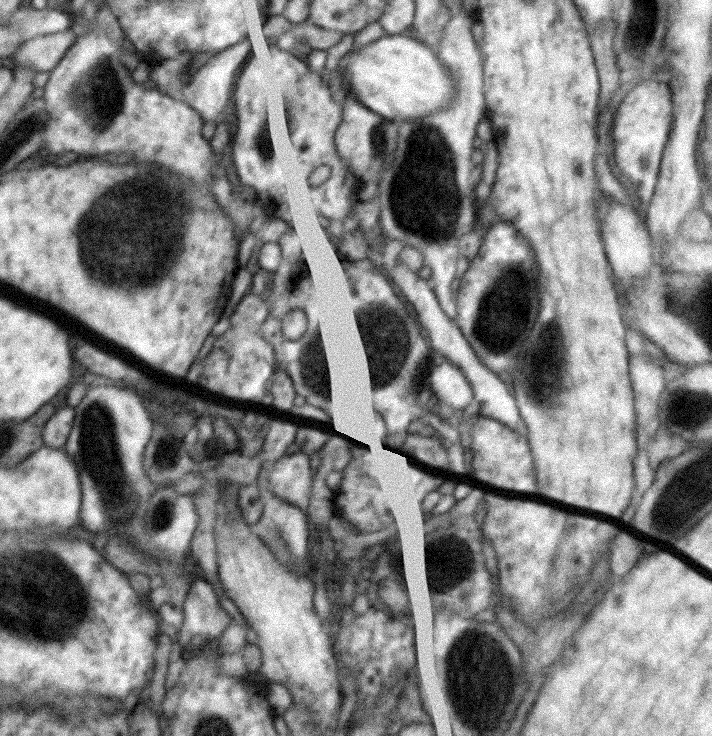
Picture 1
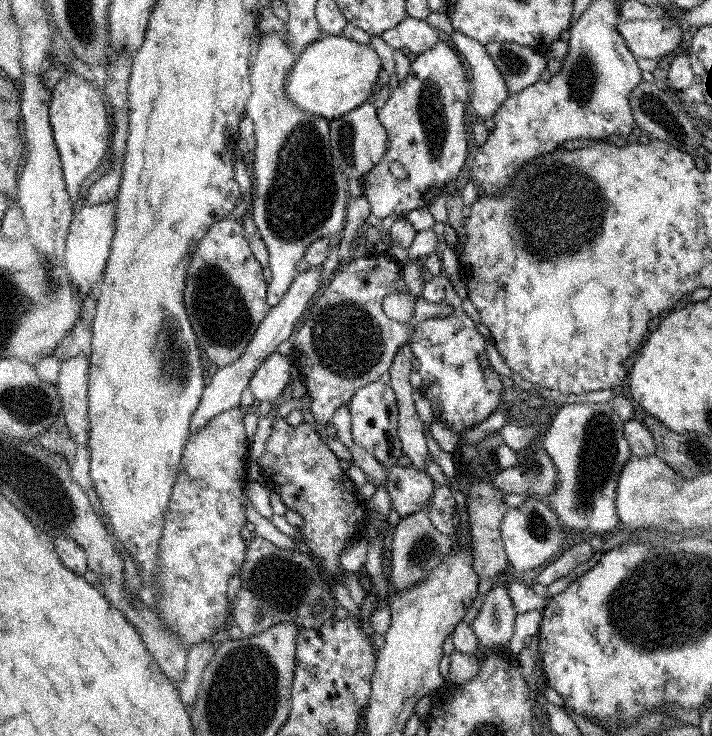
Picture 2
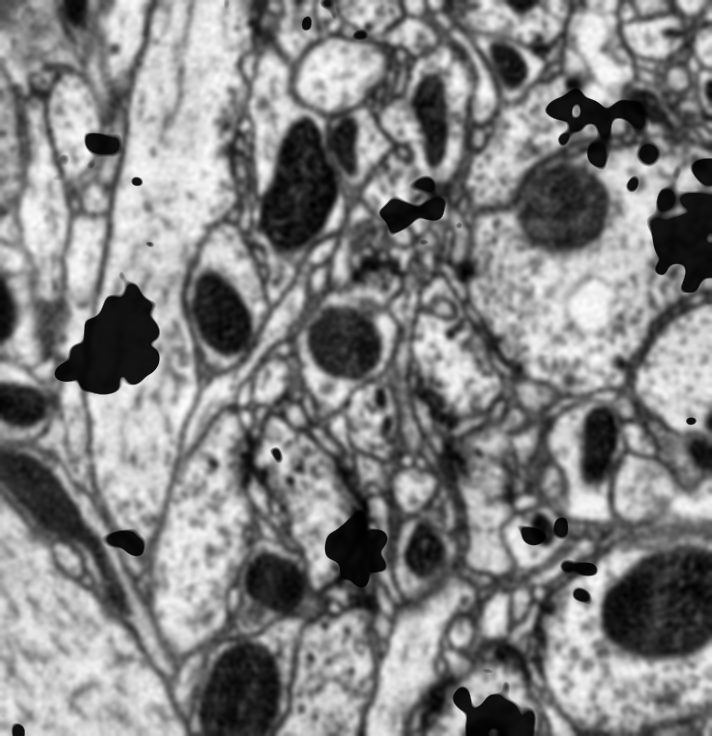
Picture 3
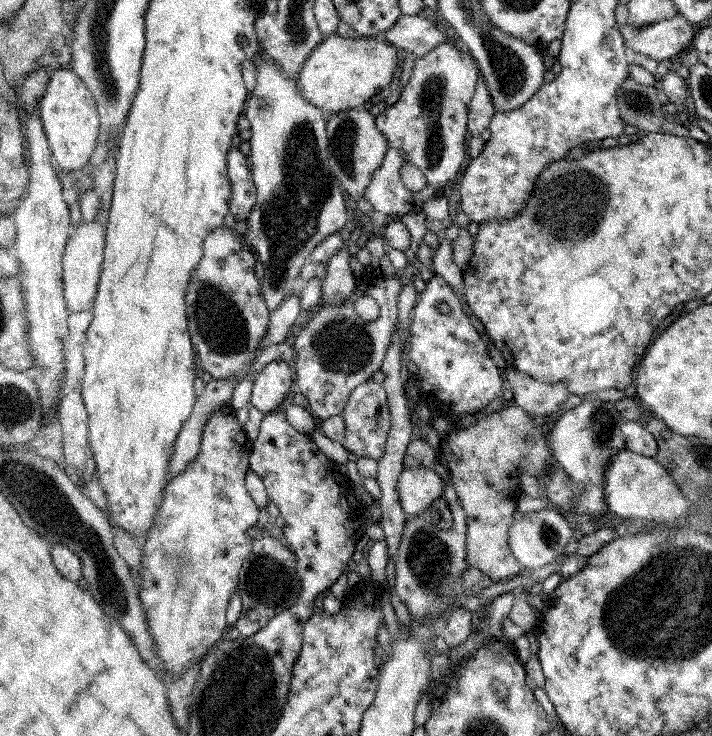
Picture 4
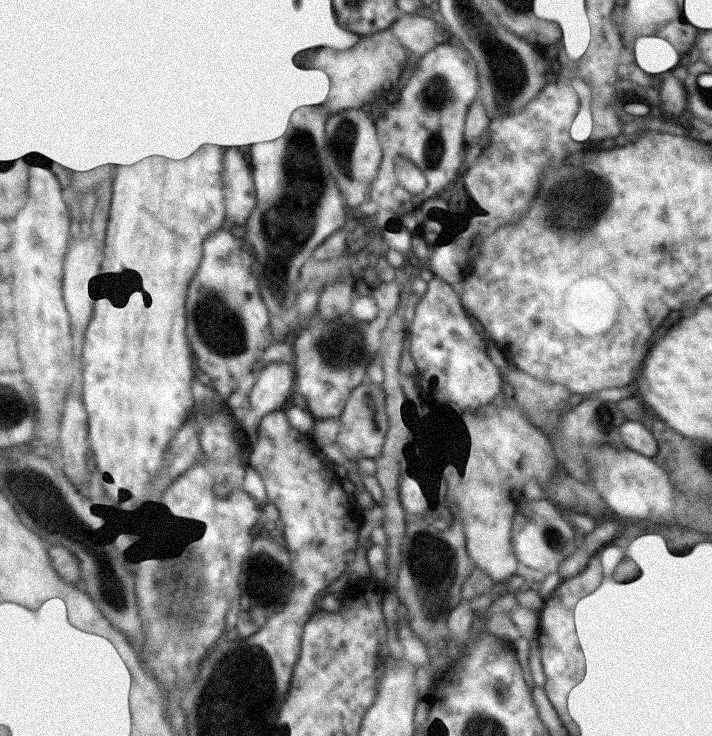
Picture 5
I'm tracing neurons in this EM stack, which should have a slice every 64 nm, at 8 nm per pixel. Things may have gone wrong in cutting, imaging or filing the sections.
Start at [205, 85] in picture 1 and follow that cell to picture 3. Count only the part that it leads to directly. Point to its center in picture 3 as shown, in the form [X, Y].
[486, 101]

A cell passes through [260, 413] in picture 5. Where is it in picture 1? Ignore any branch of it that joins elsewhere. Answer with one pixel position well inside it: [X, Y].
[446, 382]

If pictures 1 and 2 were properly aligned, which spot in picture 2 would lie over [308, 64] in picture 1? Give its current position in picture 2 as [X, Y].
[409, 61]

